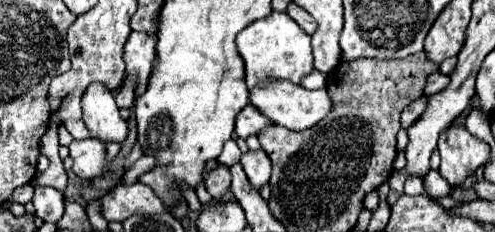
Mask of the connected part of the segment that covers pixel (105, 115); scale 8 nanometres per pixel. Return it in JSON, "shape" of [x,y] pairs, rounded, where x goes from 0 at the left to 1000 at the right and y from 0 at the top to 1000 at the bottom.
{"shape":[[[190,358],[174,375],[174,401],[166,409],[166,478],[166,513],[190,599],[202,599],[210,616],[246,616],[255,599],[259,539],[242,513],[230,418],[214,366]]]}

